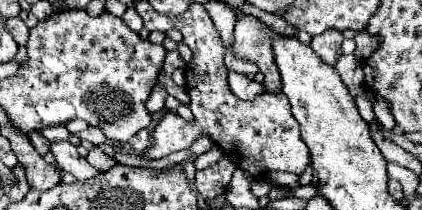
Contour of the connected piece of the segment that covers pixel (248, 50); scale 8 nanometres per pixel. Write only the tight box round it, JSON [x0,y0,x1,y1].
[235,16,281,92]

